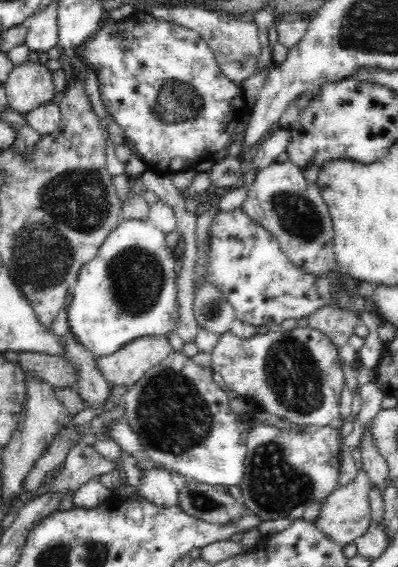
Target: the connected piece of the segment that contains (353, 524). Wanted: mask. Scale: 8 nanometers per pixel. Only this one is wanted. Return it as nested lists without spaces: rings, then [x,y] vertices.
[[[359,471],[353,481],[335,489],[325,500],[321,501],[319,515],[313,520],[313,523],[326,539],[331,539],[334,543],[344,547],[353,544],[363,533],[366,533],[371,523],[370,479],[367,472]]]

